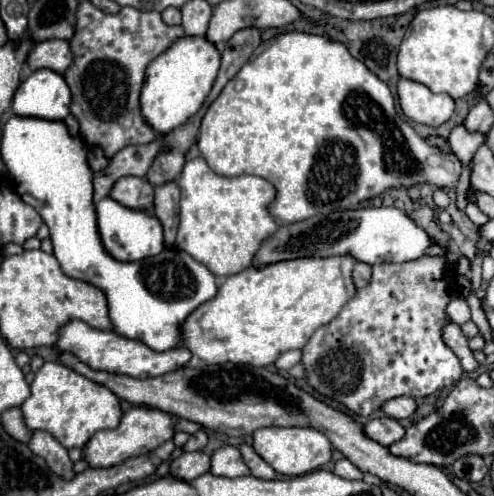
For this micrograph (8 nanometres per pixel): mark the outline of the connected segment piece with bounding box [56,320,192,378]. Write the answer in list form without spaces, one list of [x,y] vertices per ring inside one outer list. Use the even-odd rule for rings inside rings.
[[[72,320],[60,328],[60,338],[56,342],[56,348],[76,354],[82,362],[86,362],[94,370],[108,370],[108,372],[126,374],[132,378],[162,376],[162,374],[168,374],[168,372],[174,372],[182,366],[186,366],[188,360],[192,358],[192,352],[184,346],[174,348],[174,350],[166,350],[166,352],[156,352],[140,340],[130,340],[130,338],[124,338],[116,332],[96,330],[88,324],[84,324],[82,320]]]

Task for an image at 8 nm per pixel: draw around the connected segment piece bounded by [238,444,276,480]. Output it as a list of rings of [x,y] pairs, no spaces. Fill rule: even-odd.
[[[240,444],[238,450],[240,450],[240,454],[242,454],[246,466],[252,470],[252,476],[256,476],[256,478],[264,478],[264,480],[272,480],[272,478],[276,478],[274,468],[272,468],[270,464],[266,464],[266,462],[254,452],[254,448],[252,448],[250,444]]]

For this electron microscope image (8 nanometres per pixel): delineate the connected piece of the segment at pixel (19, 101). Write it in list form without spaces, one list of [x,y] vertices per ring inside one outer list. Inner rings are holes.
[[[40,68],[16,90],[12,110],[18,116],[64,120],[70,112],[70,88],[62,74]]]

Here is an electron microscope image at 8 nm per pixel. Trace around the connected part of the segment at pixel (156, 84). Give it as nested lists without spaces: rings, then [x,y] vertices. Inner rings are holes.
[[[182,36],[172,42],[168,50],[156,56],[146,68],[144,92],[140,94],[140,106],[144,120],[156,134],[168,134],[170,130],[186,124],[202,108],[206,96],[212,90],[220,68],[222,54],[214,42],[204,36]]]

